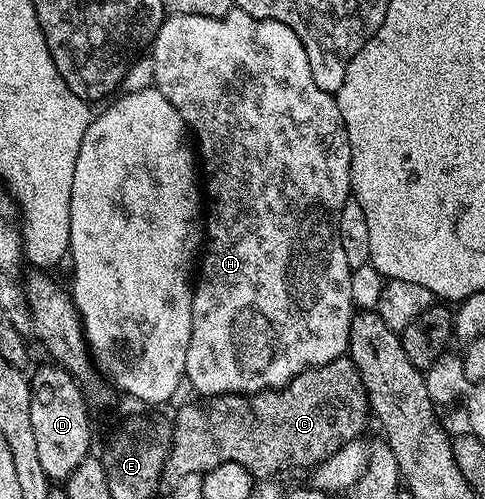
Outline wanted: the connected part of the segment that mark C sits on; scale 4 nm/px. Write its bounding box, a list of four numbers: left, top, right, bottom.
[164,356,371,479]

